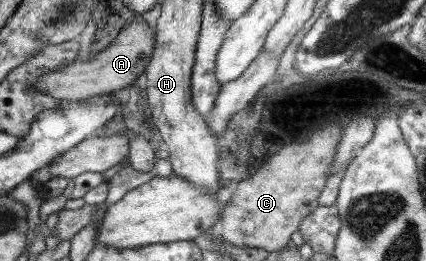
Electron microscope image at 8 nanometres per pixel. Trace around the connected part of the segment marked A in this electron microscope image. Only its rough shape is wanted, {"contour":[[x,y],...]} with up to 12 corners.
{"contour":[[135,18],[88,62],[35,86],[66,102],[132,86],[153,57],[155,28]]}

